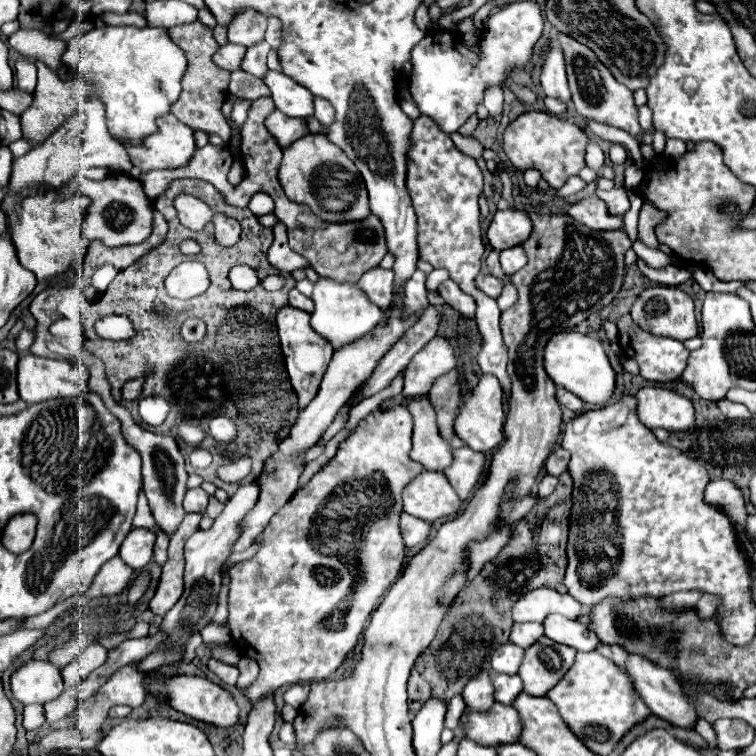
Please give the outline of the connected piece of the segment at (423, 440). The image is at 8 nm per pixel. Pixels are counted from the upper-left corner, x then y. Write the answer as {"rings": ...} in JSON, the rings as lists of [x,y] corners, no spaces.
{"rings":[[[416,400],[408,406],[414,416],[414,448],[410,458],[420,462],[426,470],[444,470],[452,464],[452,448],[440,436],[436,412],[428,400]]]}

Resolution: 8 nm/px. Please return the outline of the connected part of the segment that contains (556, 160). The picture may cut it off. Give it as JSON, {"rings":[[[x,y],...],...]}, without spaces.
{"rings":[[[530,110],[520,114],[514,122],[506,126],[502,138],[504,138],[504,152],[516,170],[524,172],[534,168],[556,190],[566,182],[568,176],[578,174],[586,166],[584,162],[584,150],[588,142],[586,132],[580,130],[576,124],[566,122],[548,112]]]}

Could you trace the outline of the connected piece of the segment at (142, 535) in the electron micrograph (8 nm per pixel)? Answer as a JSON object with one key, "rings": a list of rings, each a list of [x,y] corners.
{"rings":[[[132,528],[132,532],[122,542],[120,558],[134,570],[144,570],[148,566],[148,562],[152,560],[154,540],[156,540],[156,534],[152,530]]]}

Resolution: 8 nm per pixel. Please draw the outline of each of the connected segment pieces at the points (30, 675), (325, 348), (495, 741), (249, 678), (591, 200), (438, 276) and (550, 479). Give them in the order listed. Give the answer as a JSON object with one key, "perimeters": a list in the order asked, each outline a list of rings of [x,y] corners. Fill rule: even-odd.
{"perimeters":[[[[24,660],[22,666],[10,676],[10,690],[12,696],[28,704],[44,704],[62,692],[62,680],[58,668],[44,660]]],[[[284,306],[276,314],[276,326],[278,326],[278,336],[280,336],[284,360],[286,360],[286,370],[290,374],[292,388],[298,394],[298,406],[306,408],[308,402],[318,392],[318,384],[320,384],[328,364],[330,364],[334,348],[324,336],[320,336],[318,332],[312,330],[310,314],[304,312],[304,310],[298,310],[298,308],[292,308],[292,306]]],[[[494,704],[490,712],[474,712],[474,716],[462,716],[462,720],[470,720],[466,724],[468,738],[482,746],[500,746],[512,744],[520,740],[522,734],[522,720],[518,712],[504,704]]],[[[242,656],[236,666],[238,666],[238,670],[240,670],[240,676],[238,676],[236,686],[238,686],[238,688],[250,686],[250,684],[256,680],[256,676],[258,676],[258,664],[256,664],[254,660],[250,660],[248,656]]],[[[588,196],[588,198],[582,198],[578,202],[574,202],[570,208],[568,208],[568,214],[586,224],[588,228],[594,228],[594,230],[616,230],[616,228],[622,228],[622,216],[614,216],[608,212],[606,208],[606,202],[596,198],[596,196]]],[[[432,270],[426,278],[426,290],[428,292],[434,292],[440,284],[440,280],[446,280],[448,278],[448,272],[442,272],[442,270]]],[[[544,476],[542,482],[540,482],[540,488],[538,488],[538,496],[542,496],[542,500],[548,498],[548,496],[554,492],[556,484],[558,484],[558,478],[554,478],[554,476]]]]}

